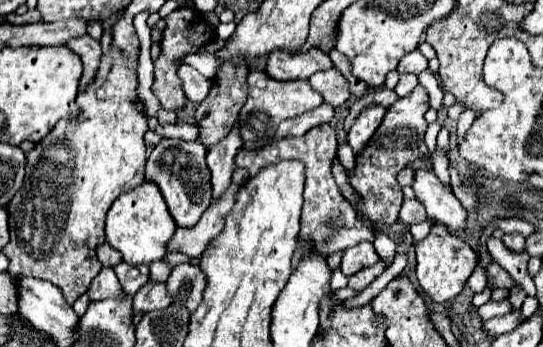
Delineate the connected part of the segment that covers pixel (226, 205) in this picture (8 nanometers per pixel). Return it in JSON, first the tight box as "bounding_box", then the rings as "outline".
{"bounding_box":[169,183,237,257],"outline":[[[233,183],[231,189],[219,199],[219,203],[213,203],[205,211],[205,215],[201,215],[199,223],[193,229],[177,229],[175,237],[169,243],[169,251],[181,249],[191,257],[199,257],[199,253],[207,247],[207,243],[215,239],[215,235],[219,235],[221,215],[225,215],[231,209],[235,191],[237,191],[237,185]]]}

